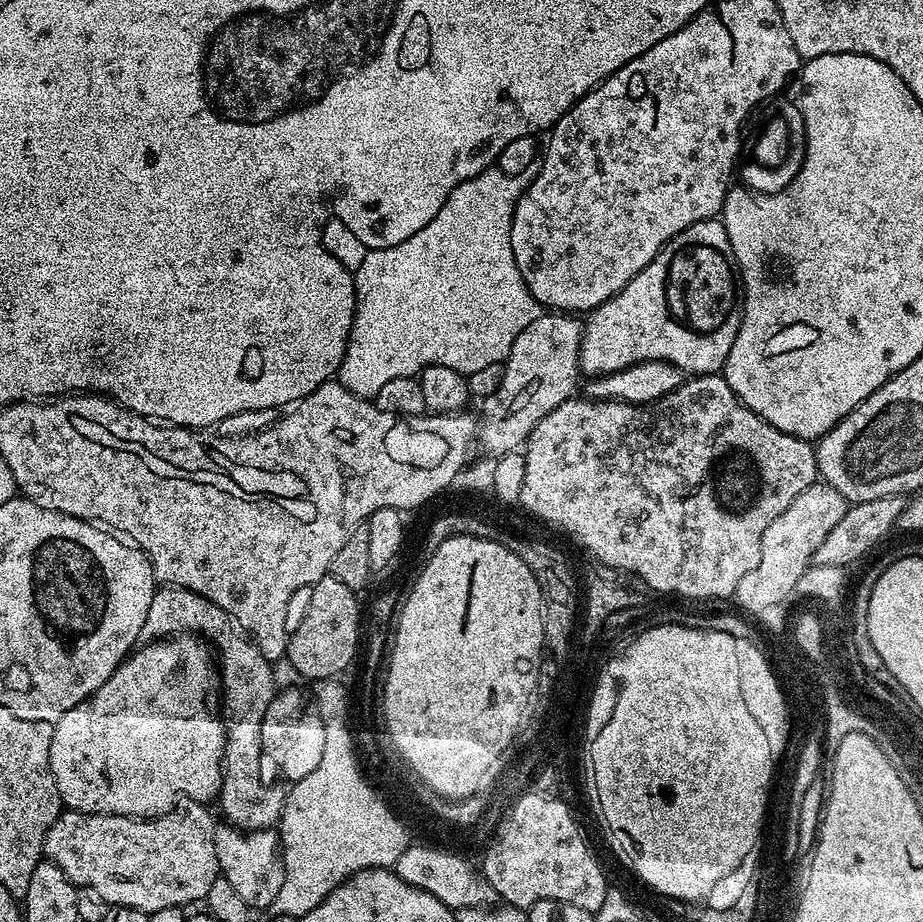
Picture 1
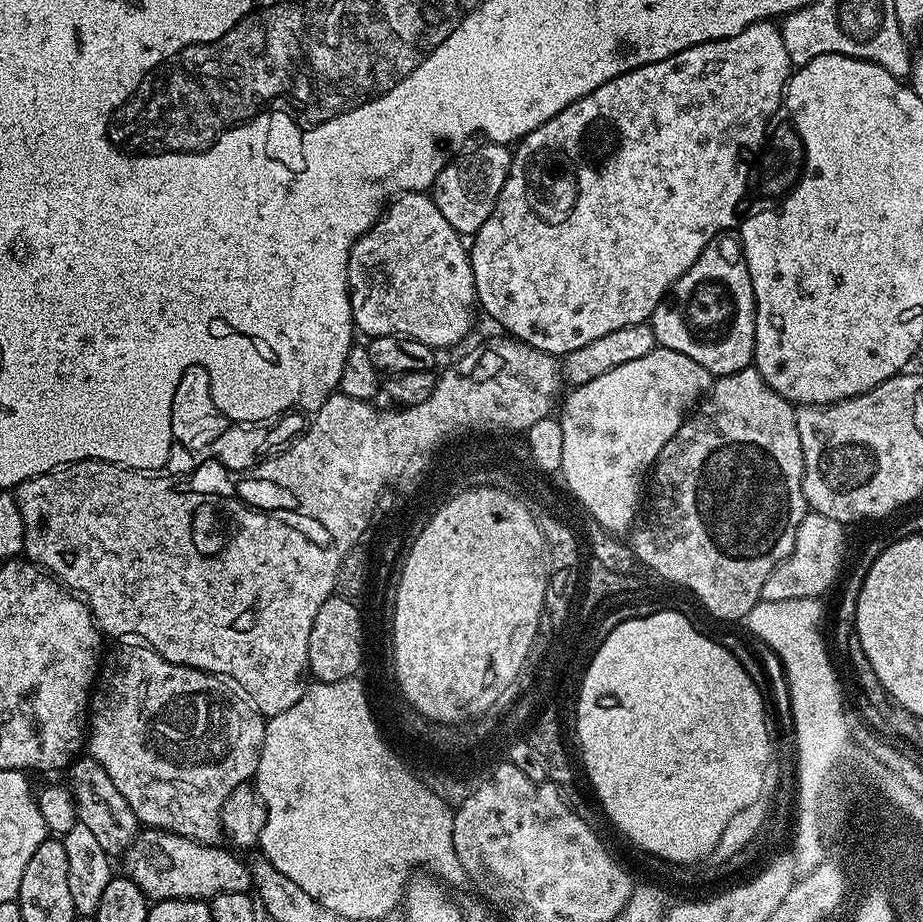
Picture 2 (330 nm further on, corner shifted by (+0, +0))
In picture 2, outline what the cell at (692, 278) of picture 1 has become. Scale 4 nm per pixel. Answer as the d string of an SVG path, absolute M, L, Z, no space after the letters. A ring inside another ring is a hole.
M732 234L715 236L698 254L694 266L678 278L664 301L652 311L650 321L659 347L678 350L686 358L694 358L713 377L734 374L753 363L756 351L756 299L750 282L750 270L746 266L744 248Z

